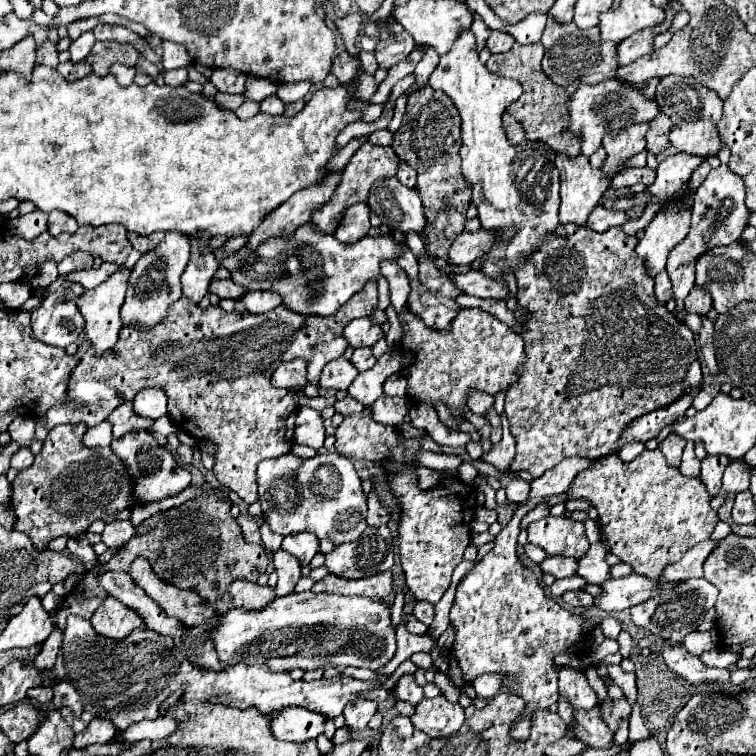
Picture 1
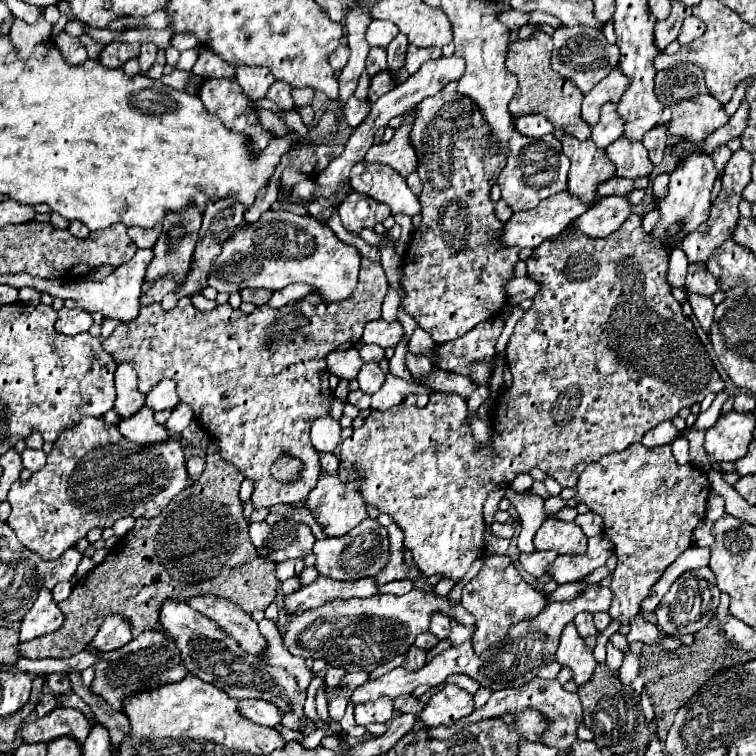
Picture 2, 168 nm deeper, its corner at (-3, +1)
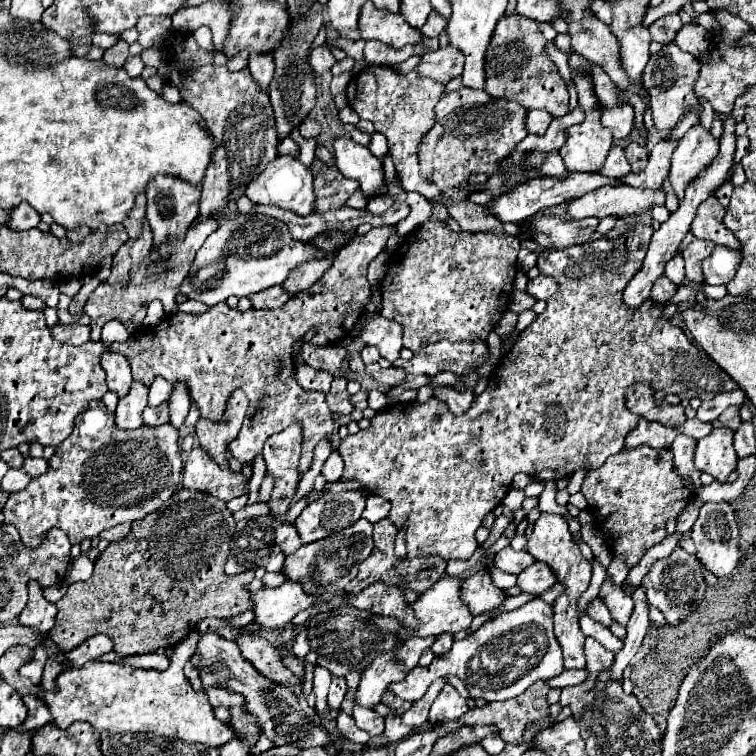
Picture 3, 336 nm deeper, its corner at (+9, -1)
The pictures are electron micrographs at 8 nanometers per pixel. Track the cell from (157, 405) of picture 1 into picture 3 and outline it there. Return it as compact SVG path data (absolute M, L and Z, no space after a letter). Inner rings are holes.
M156 378L150 386L150 396L148 396L148 404L150 406L160 406L162 402L166 402L172 394L172 384L164 378Z

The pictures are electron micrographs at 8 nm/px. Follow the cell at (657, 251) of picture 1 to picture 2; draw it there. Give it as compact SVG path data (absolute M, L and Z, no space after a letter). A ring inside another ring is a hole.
M692 152L688 154L686 158L682 158L676 166L676 170L670 174L670 190L668 190L668 196L658 204L658 210L662 214L660 222L656 224L652 236L666 242L666 230L670 224L682 220L684 228L682 232L678 234L676 242L682 240L682 236L686 236L690 230L696 230L696 226L700 226L706 218L708 218L708 208L712 204L710 200L710 192L714 188L714 180L718 178L718 170L714 166L714 160L710 154L704 154L704 152Z

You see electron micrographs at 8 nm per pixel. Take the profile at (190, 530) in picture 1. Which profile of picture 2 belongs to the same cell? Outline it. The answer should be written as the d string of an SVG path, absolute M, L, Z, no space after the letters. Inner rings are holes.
M208 438L206 450L206 470L200 478L188 484L164 512L156 518L136 518L134 528L120 538L118 544L110 550L106 560L98 564L92 572L88 572L72 590L72 594L62 602L64 624L60 630L48 636L40 636L22 644L20 652L26 658L68 658L82 652L96 636L98 628L102 626L108 614L124 616L132 626L132 636L136 638L144 630L158 630L164 632L158 612L164 600L180 600L188 602L194 596L218 596L238 604L244 612L252 614L256 610L266 610L276 600L278 580L274 576L274 566L266 558L260 558L248 538L248 520L242 514L242 502L238 496L240 484L244 476L240 476L238 468L232 468L218 452L212 438Z

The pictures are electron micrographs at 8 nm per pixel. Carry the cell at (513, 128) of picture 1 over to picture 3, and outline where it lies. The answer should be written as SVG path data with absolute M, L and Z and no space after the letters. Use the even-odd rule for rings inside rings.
M530 110L524 120L528 134L544 134L550 122L552 122L552 116L544 110Z

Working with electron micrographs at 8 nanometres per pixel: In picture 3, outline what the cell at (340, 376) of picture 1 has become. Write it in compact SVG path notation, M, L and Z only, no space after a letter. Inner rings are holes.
M308 342L302 346L302 356L308 366L336 374L342 368L342 362L348 358L348 350L344 346L312 346Z

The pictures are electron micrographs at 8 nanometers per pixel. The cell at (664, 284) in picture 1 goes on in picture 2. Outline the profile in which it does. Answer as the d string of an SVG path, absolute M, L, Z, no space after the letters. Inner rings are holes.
M678 246L676 250L672 250L672 252L670 252L668 284L670 284L670 286L680 286L680 288L684 288L684 280L686 280L686 270L688 270L688 258L684 256L682 248Z

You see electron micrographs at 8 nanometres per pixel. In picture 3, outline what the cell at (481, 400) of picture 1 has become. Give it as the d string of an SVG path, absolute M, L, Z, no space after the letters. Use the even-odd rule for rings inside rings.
M390 366L390 368L386 368L386 370L380 368L380 370L374 372L374 378L376 378L378 382L382 382L384 386L388 386L388 388L402 384L406 376L408 376L406 370L400 370L400 368L394 368L394 366Z

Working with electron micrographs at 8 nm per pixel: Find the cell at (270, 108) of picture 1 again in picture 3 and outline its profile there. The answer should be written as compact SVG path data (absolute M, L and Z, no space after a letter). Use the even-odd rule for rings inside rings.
M256 54L256 58L250 58L250 62L248 62L248 70L250 70L252 78L256 80L256 84L260 86L260 90L268 92L272 76L274 76L272 58L264 58L262 54Z

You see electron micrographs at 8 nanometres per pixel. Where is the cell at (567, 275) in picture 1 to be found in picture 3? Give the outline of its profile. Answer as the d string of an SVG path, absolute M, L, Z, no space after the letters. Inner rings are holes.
M632 224L628 232L624 232L620 238L598 238L598 240L590 240L586 244L580 244L580 246L568 246L564 250L542 250L538 252L538 262L536 262L536 268L540 270L540 274L544 276L552 276L556 282L558 282L558 292L552 294L552 298L546 300L546 310L542 314L538 314L534 318L534 322L524 328L520 332L520 336L516 338L514 346L500 358L500 364L492 370L494 376L488 378L488 386L482 394L478 394L470 406L470 410L462 416L454 416L448 406L444 402L440 402L438 398L430 398L426 404L408 404L408 406L386 406L382 408L374 418L370 418L370 426L366 430L358 430L356 434L348 434L340 446L338 446L338 454L342 456L344 460L344 474L340 478L340 482L360 482L360 492L364 494L374 494L374 496L382 496L386 498L392 508L390 508L390 514L388 518L398 526L398 528L404 528L406 530L406 546L408 546L408 558L420 558L420 556L440 556L442 560L468 560L476 548L478 548L478 542L474 538L474 532L476 528L480 526L482 518L494 508L500 504L500 500L504 498L504 494L508 492L510 484L512 484L512 478L514 474L518 472L526 472L530 478L534 480L544 480L544 482L556 482L556 480L562 480L562 478L572 478L572 474L580 468L586 468L586 470L596 470L600 468L608 456L614 456L618 454L622 448L624 448L624 442L626 442L626 436L636 428L636 424L642 420L638 414L632 414L628 408L626 408L626 392L630 386L642 382L642 384L648 384L654 392L658 390L664 390L664 392L670 392L670 394L678 394L680 398L700 398L700 400L710 400L714 398L716 394L720 392L730 392L730 390L736 390L736 382L732 382L732 378L720 368L716 366L704 352L700 352L688 338L686 334L682 332L682 328L674 326L668 318L662 316L662 304L658 304L656 300L648 298L646 302L640 304L640 308L632 310L624 304L622 300L622 294L624 294L624 288L628 286L628 282L636 276L636 272L640 270L642 266L642 260L646 256L646 250L648 250L648 242L650 242L650 236L652 236L652 228L646 226L646 224Z

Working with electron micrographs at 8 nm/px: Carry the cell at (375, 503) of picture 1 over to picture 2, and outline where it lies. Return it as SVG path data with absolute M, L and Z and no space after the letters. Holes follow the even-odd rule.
M380 514L376 518L384 528L390 530L390 560L388 564L376 574L376 584L386 584L392 580L416 580L420 578L420 572L416 572L414 566L406 566L404 562L404 546L402 546L402 530L396 526L396 522L388 514Z

